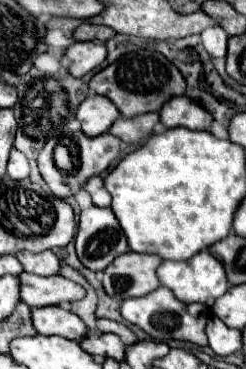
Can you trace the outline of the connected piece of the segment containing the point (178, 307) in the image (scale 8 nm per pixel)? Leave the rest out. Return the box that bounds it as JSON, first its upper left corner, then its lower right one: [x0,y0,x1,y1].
[119,286,211,346]

